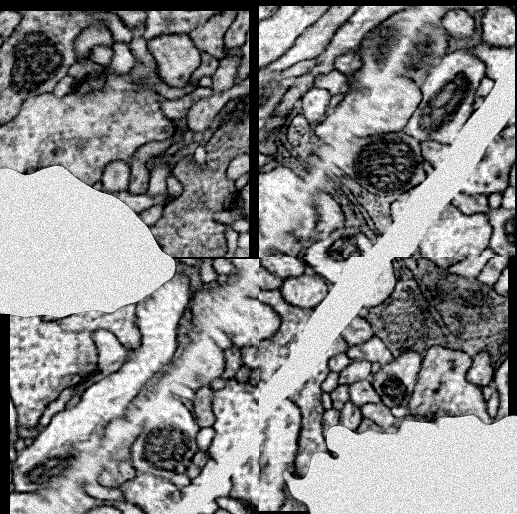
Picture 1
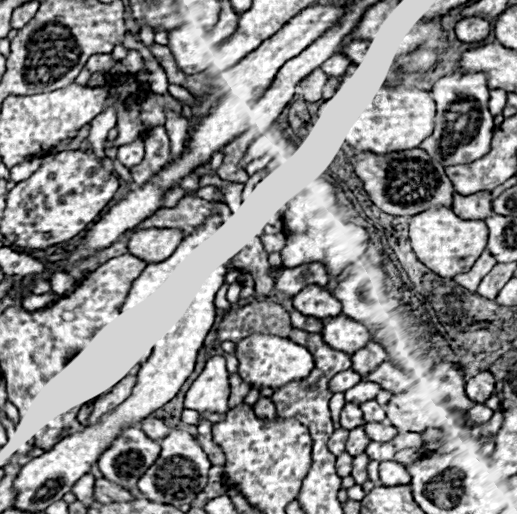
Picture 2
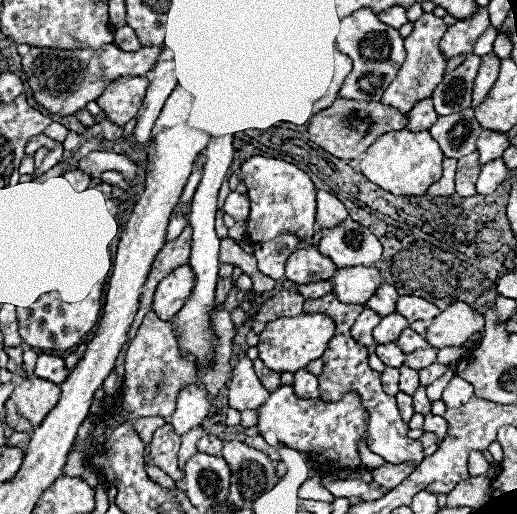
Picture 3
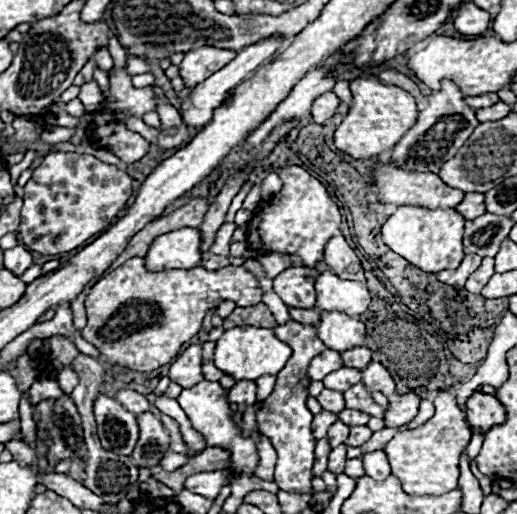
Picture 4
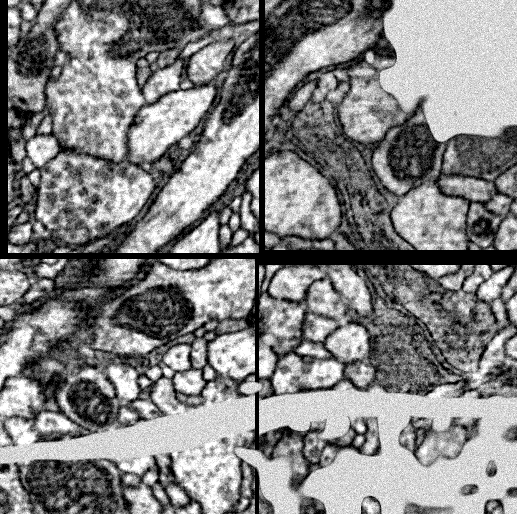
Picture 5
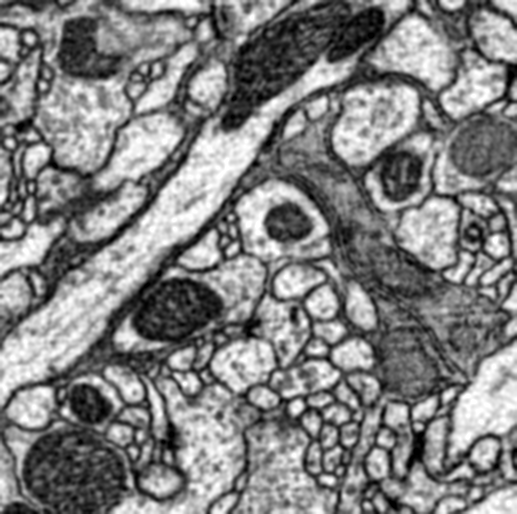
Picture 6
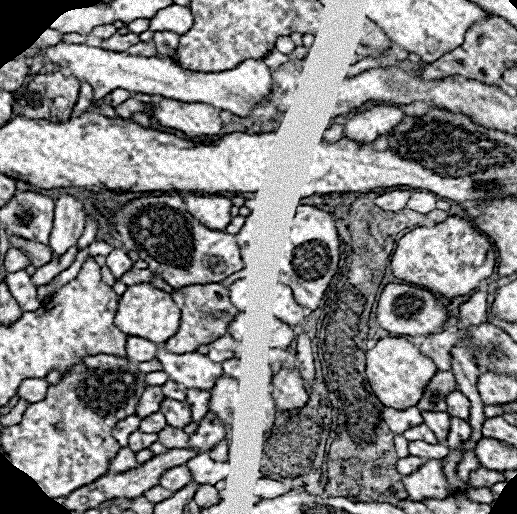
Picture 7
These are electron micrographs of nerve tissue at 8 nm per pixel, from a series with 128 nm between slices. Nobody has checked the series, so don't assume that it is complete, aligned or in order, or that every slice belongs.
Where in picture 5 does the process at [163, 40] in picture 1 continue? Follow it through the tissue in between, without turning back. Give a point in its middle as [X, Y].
[206, 65]

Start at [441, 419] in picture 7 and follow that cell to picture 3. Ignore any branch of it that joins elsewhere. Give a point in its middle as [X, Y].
[490, 145]

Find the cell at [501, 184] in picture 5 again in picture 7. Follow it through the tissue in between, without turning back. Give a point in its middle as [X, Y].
[499, 390]

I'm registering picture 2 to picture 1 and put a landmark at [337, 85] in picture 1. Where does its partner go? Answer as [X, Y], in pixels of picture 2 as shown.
[339, 65]

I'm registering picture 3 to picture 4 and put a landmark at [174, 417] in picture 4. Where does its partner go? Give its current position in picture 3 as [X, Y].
[252, 438]

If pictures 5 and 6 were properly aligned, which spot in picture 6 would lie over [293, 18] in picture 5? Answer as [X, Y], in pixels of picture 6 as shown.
[288, 38]

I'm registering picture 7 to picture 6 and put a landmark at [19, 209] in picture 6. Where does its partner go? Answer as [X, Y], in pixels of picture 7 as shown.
[125, 41]

